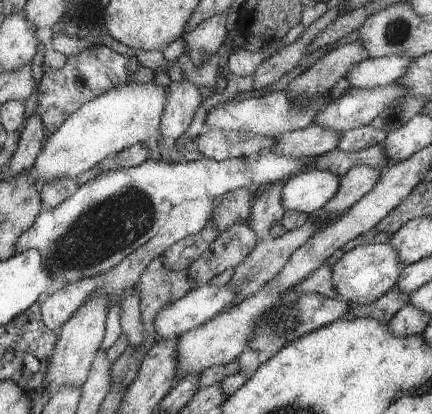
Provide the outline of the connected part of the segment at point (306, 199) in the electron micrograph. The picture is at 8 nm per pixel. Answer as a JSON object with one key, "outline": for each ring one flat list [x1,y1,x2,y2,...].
{"outline":[[311,169,291,176,284,183,282,204,286,211,299,211,310,215,331,200,339,191,340,178,330,171]]}

